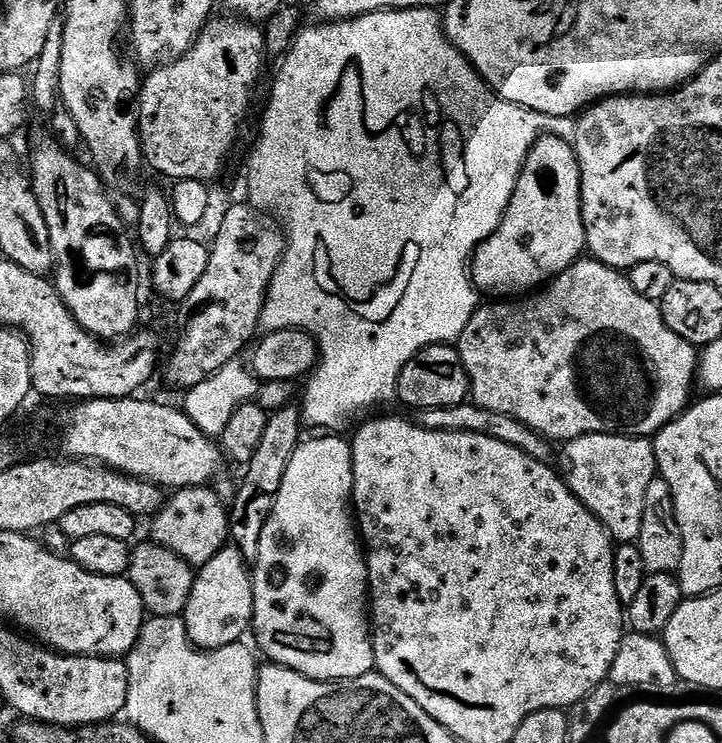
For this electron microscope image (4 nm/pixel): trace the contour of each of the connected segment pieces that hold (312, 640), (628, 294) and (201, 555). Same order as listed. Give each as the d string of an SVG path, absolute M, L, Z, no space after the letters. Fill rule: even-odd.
M324 434L322 438L303 441L294 458L290 460L286 475L279 487L278 498L272 507L270 518L262 530L258 554L251 569L252 589L254 590L254 614L252 628L256 632L255 647L268 655L267 659L283 668L292 668L312 680L349 680L362 678L362 674L373 671L376 666L374 650L372 649L372 633L370 631L370 601L368 599L368 562L365 549L362 547L361 537L358 535L357 525L354 523L354 509L352 506L352 487L354 474L352 473L352 445L347 439L339 440L336 434Z
M581 258L575 264L571 264L562 274L549 280L539 290L533 291L531 295L524 294L519 298L500 298L488 303L492 304L481 303L477 307L466 330L462 330L458 341L458 351L468 375L471 403L482 406L486 410L494 410L498 414L506 414L524 425L525 428L538 433L539 436L545 436L553 442L567 442L586 434L652 438L685 411L693 399L692 384L694 388L694 377L698 372L697 345L686 342L686 338L678 338L678 334L674 334L674 330L666 326L664 315L660 313L659 303L650 298L642 298L642 294L634 290L634 286L628 281L623 271L606 266L601 260Z
M208 486L181 488L173 491L165 499L160 511L151 517L151 539L161 544L166 550L178 554L178 558L192 565L193 569L199 570L229 543L229 515L229 505L221 500L219 491Z

